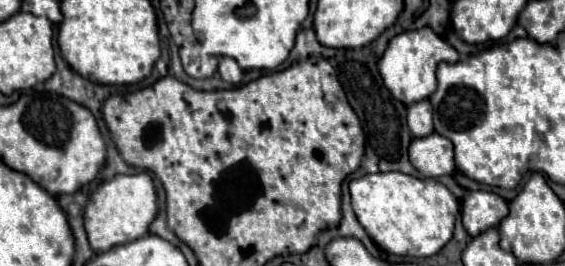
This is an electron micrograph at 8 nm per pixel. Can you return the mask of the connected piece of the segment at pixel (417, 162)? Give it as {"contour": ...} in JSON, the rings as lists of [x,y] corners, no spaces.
{"contour":[[[430,134],[428,138],[414,138],[410,150],[412,166],[426,178],[438,178],[452,174],[454,166],[454,146],[448,138],[440,134]]]}

